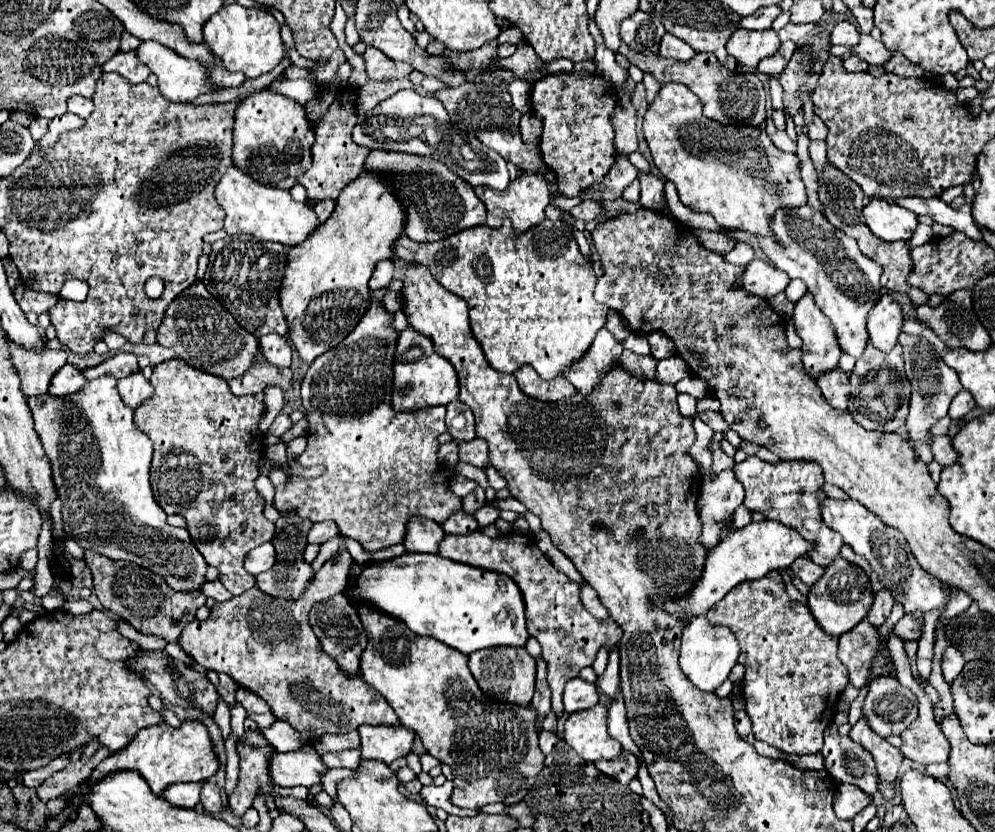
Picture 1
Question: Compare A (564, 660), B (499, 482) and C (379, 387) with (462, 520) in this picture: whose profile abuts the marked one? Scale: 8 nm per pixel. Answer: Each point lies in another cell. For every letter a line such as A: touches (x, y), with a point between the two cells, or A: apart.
A: touches (461, 534)
B: apart
C: touches (449, 515)

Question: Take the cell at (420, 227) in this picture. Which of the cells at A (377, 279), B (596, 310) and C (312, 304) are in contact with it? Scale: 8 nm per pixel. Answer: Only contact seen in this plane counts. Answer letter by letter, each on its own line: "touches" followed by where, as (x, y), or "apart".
A: apart
B: touches (442, 238)
C: touches (398, 194)

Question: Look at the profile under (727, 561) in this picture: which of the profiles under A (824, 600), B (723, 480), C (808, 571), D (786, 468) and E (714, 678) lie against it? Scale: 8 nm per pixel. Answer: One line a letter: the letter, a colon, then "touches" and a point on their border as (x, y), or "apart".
A: apart
B: touches (715, 546)
C: touches (795, 559)
D: touches (795, 530)
E: touches (697, 616)

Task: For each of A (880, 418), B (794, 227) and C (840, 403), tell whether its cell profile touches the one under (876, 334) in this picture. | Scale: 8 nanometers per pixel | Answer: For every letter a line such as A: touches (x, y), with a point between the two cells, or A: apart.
A: touches (879, 349)
B: touches (867, 317)
C: apart

